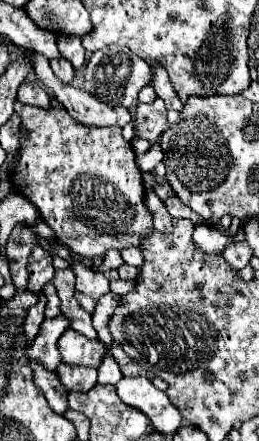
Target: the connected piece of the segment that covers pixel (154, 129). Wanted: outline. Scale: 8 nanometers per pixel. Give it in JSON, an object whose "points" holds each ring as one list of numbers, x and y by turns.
{"points":[[156,99,150,105,136,105,136,137,142,137,150,143,158,143,160,135,166,131,166,107,162,99]]}

